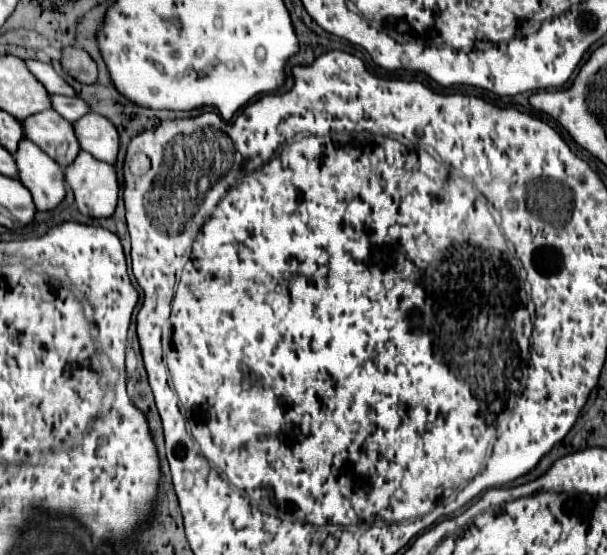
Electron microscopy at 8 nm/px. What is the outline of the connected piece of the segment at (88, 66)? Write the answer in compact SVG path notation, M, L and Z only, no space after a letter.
M68 46L64 48L64 58L62 58L64 70L76 78L82 84L94 84L98 80L98 66L92 60L92 56L78 48L78 46Z

